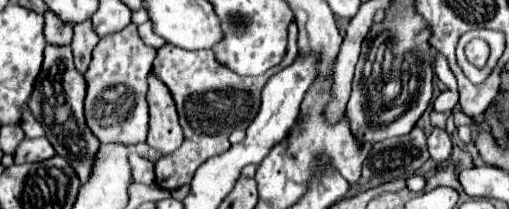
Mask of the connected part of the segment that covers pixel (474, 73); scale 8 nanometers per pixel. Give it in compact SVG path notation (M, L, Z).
M460 40L460 44L458 44L458 64L460 64L460 68L464 70L464 74L474 82L474 84L480 84L486 76L488 76L488 72L486 72L486 68L476 68L476 66L472 66L470 62L468 62L468 58L466 58L466 54L464 54L464 40Z

